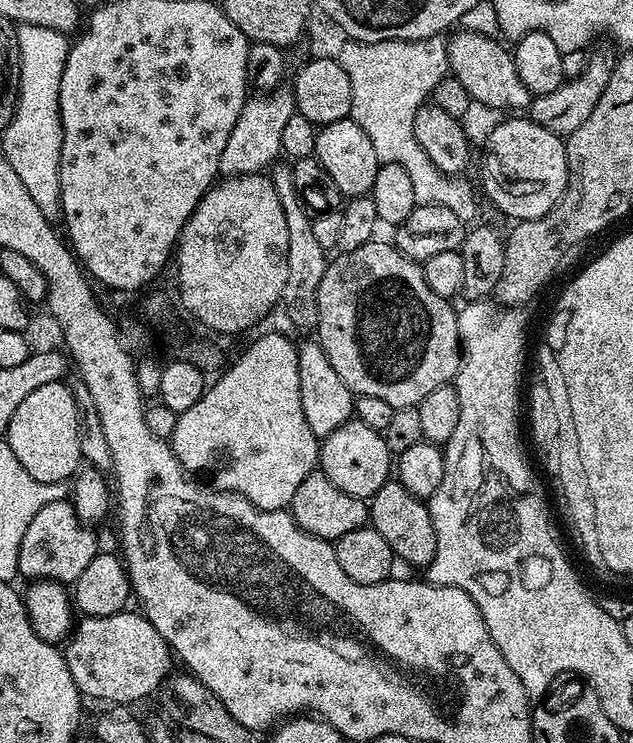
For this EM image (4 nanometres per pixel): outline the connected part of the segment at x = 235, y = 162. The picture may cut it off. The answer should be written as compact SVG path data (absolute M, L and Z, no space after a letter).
M281 86L272 92L249 95L242 106L242 114L238 114L234 130L230 130L226 150L222 150L220 176L255 176L271 169L277 161L276 156L281 155L282 130L286 127L286 121L296 111L296 98L291 87Z

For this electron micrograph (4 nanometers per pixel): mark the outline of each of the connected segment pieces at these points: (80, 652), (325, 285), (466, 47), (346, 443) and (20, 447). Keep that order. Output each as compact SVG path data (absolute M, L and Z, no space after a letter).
M123 610L110 614L109 617L84 616L73 627L63 645L64 661L70 670L70 678L78 686L81 697L92 700L105 700L105 705L122 704L136 706L139 700L144 700L148 695L155 693L160 684L173 671L174 653L168 643L154 630L154 626L139 611Z
M372 239L366 246L358 246L358 250L340 252L337 260L329 263L318 287L315 331L320 332L318 342L324 347L326 358L330 358L330 366L353 394L382 398L395 409L414 408L438 386L455 381L462 355L457 309L426 286L424 269L417 261L403 256L395 243L380 239Z
M456 31L451 33L452 40L450 36L447 41L448 70L454 78L458 78L458 82L462 82L462 86L466 86L466 94L470 94L472 101L484 108L527 109L533 95L522 78L518 78L512 52L504 49L505 45L499 39L483 36L480 32Z
M353 418L323 437L318 468L326 478L330 478L330 482L334 482L334 486L338 486L338 490L346 490L346 494L351 496L370 498L390 479L394 457L381 433Z
M67 383L47 384L38 386L38 390L26 394L18 410L14 410L14 418L10 418L6 439L10 450L14 450L14 458L22 462L26 474L30 478L38 478L40 484L64 484L75 477L82 464L80 447L78 446L78 418L80 408L74 402L74 394L68 389Z

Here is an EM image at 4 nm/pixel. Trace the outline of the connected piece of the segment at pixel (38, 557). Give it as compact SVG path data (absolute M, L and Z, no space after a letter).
M67 499L55 500L30 521L30 527L18 546L16 571L21 577L29 576L29 581L52 580L63 586L72 586L98 553L96 536L91 527L79 520L76 511Z

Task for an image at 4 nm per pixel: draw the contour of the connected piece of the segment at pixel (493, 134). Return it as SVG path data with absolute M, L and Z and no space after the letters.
M527 118L504 120L488 132L484 140L484 165L480 176L484 179L484 192L492 199L492 204L500 212L509 216L509 221L541 220L562 198L568 185L568 167L566 166L565 141L550 130L538 126Z

